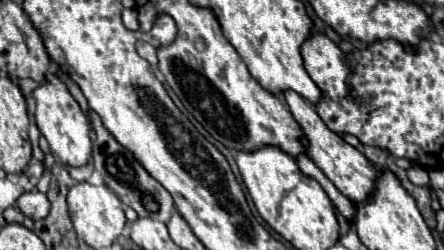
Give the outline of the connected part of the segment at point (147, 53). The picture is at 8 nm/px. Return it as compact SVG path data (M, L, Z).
M137 41L137 53L139 53L143 59L147 59L147 61L151 63L153 71L157 73L157 65L159 65L159 61L157 61L157 49L155 49L153 45L145 43L145 41Z

